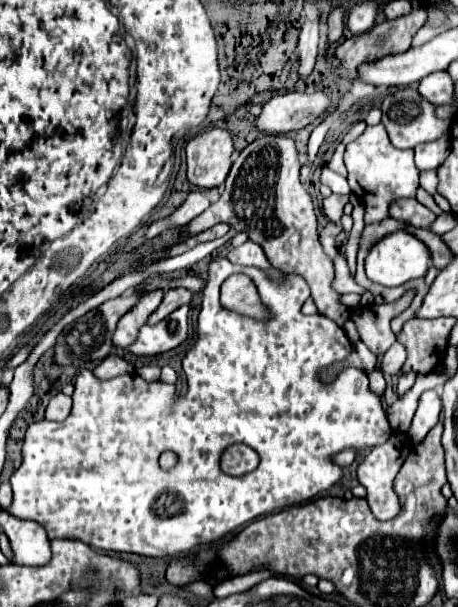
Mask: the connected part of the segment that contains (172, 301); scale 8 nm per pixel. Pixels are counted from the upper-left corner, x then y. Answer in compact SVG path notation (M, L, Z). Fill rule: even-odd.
M169 289L169 291L165 293L161 305L155 309L155 313L149 317L147 323L153 325L153 323L165 319L165 317L167 317L169 313L173 313L177 307L189 303L191 297L193 297L193 291L189 291L189 289Z

